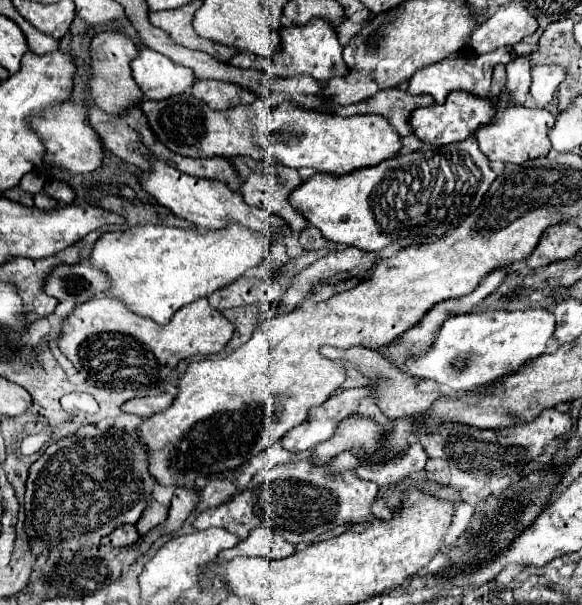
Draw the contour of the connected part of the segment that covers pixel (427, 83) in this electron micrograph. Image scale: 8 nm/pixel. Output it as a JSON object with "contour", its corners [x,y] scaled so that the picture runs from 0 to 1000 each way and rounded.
{"contour":[[[854,79],[847,86],[826,89],[826,93],[813,93],[813,96],[765,96],[758,102],[747,102],[741,109],[723,112],[706,132],[703,132],[703,155],[741,155],[747,162],[751,172],[765,169],[765,162],[778,152],[778,149],[796,149],[806,155],[820,155],[823,162],[844,162],[844,122],[847,122],[847,109],[861,106],[861,102],[878,102],[878,96],[885,93],[881,79]]]}

